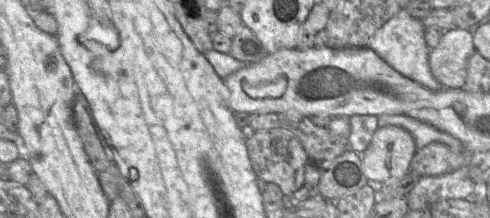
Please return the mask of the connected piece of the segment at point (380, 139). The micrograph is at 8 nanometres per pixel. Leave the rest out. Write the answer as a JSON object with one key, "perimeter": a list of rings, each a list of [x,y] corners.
{"perimeter":[[[390,125],[378,127],[367,149],[361,153],[368,180],[388,184],[401,179],[411,168],[417,152],[410,132]]]}

